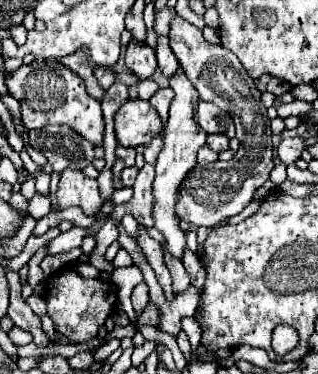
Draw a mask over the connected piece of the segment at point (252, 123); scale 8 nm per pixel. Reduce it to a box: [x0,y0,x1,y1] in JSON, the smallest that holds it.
[171,17,273,227]

